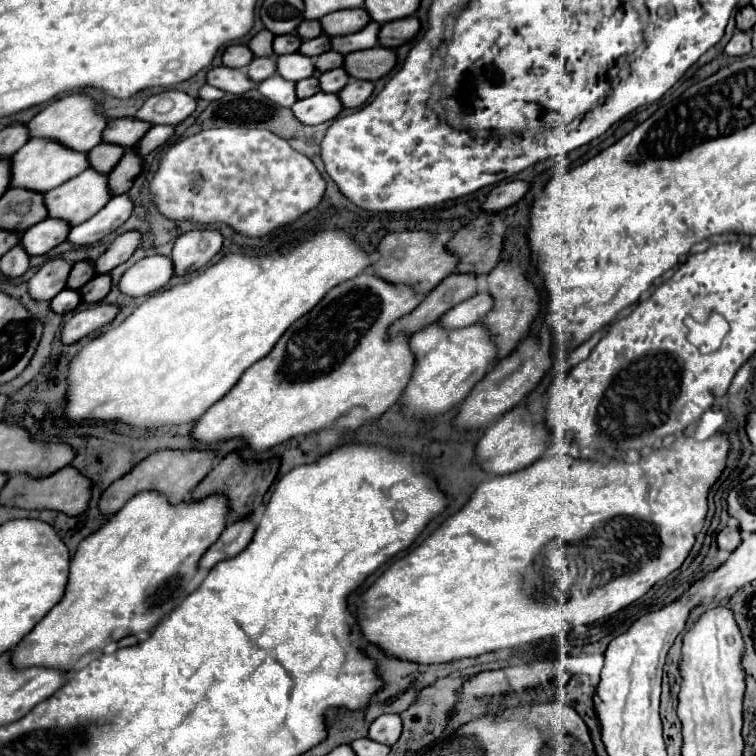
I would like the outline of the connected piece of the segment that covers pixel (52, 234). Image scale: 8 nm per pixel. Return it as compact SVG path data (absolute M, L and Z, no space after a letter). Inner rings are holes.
M41 220L35 228L29 228L21 236L21 246L29 256L41 256L51 248L59 246L69 234L69 226L63 220Z

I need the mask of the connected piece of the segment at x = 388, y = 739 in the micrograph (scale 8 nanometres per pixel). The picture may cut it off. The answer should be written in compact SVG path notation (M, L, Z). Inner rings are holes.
M387 714L387 716L379 716L371 724L367 736L373 742L393 746L399 740L399 732L401 732L401 720L399 720L399 716L397 714Z

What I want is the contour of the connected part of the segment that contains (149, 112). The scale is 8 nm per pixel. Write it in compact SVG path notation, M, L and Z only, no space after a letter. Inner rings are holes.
M167 90L161 94L151 96L135 114L137 120L149 122L151 126L157 124L169 124L177 126L183 122L191 112L195 110L195 98L191 98L185 92Z

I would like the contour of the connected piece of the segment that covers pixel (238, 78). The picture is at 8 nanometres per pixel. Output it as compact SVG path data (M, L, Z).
M219 66L219 68L211 68L207 72L207 84L215 86L223 92L231 92L231 94L241 94L251 90L255 84L245 76L243 70L235 70L235 68L227 68L227 66Z

